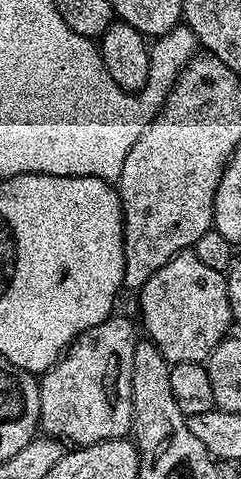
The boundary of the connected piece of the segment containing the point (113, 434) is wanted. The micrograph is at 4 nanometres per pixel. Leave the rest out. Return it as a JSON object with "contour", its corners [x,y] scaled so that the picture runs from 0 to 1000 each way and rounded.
{"contour":[[[461,660],[382,693],[340,697],[166,791],[162,889],[199,912],[324,933],[510,914],[548,900],[544,777],[577,712],[573,683],[560,672],[552,683],[535,664],[485,662]]]}

